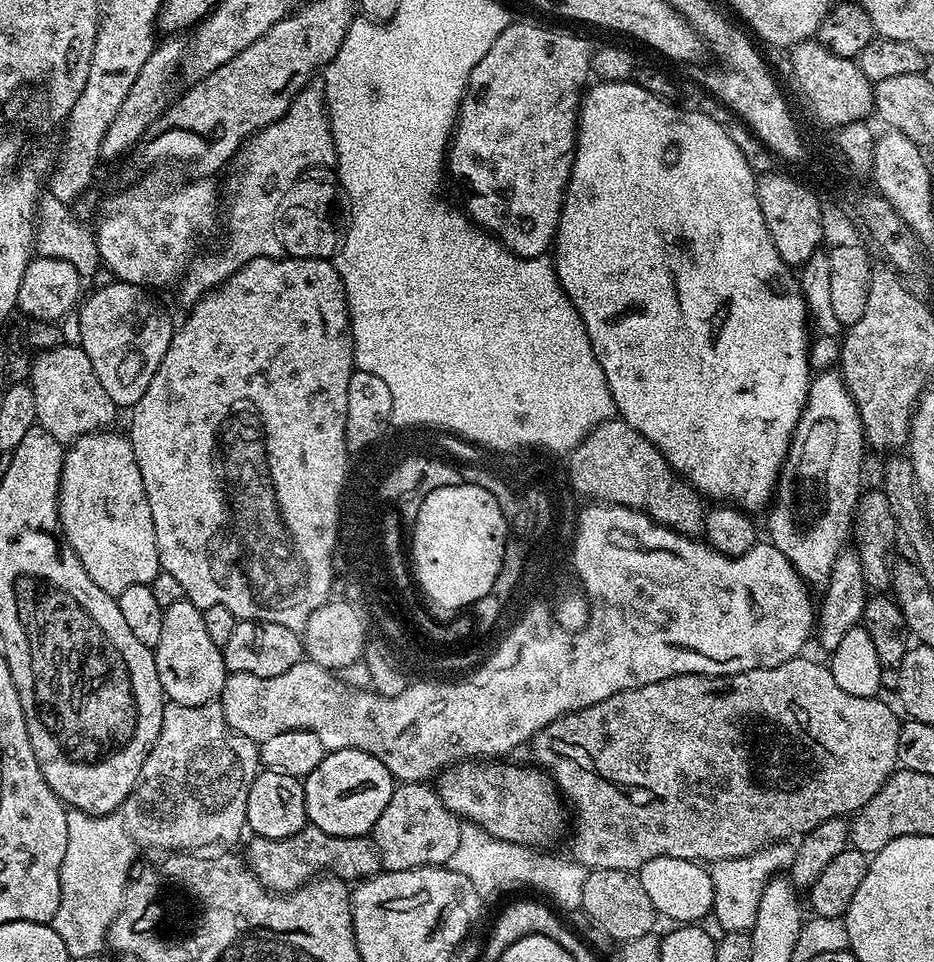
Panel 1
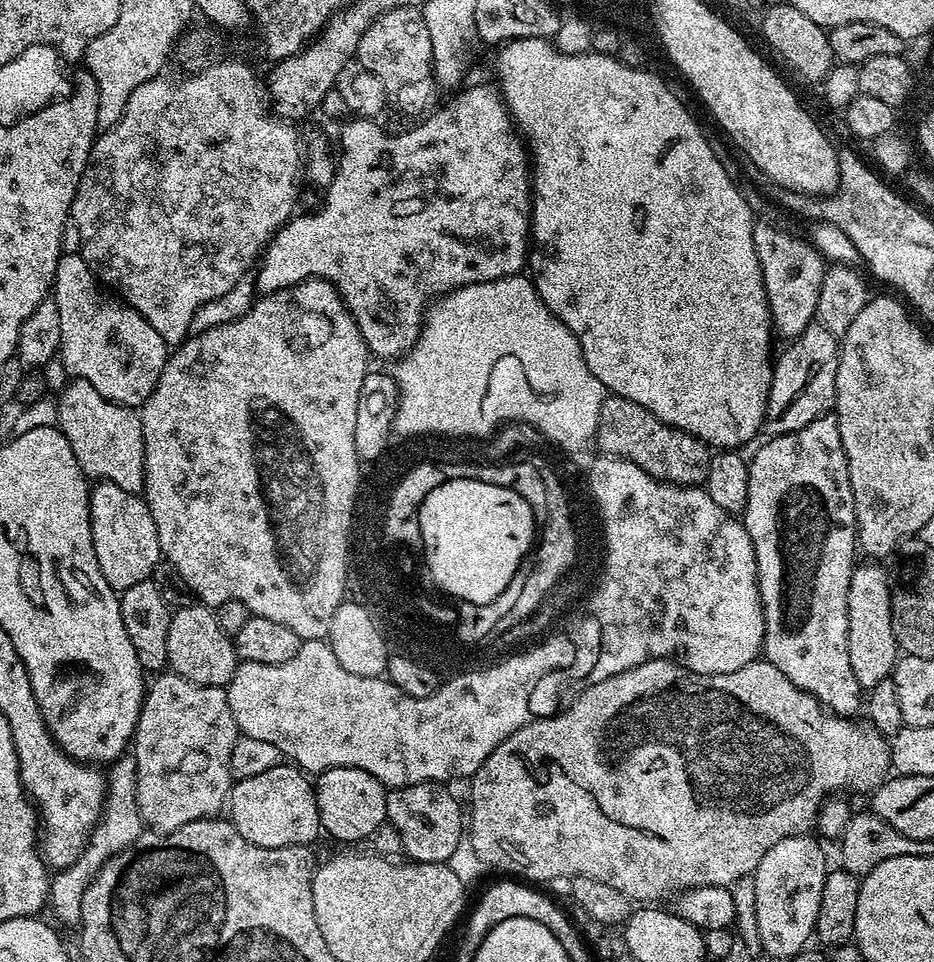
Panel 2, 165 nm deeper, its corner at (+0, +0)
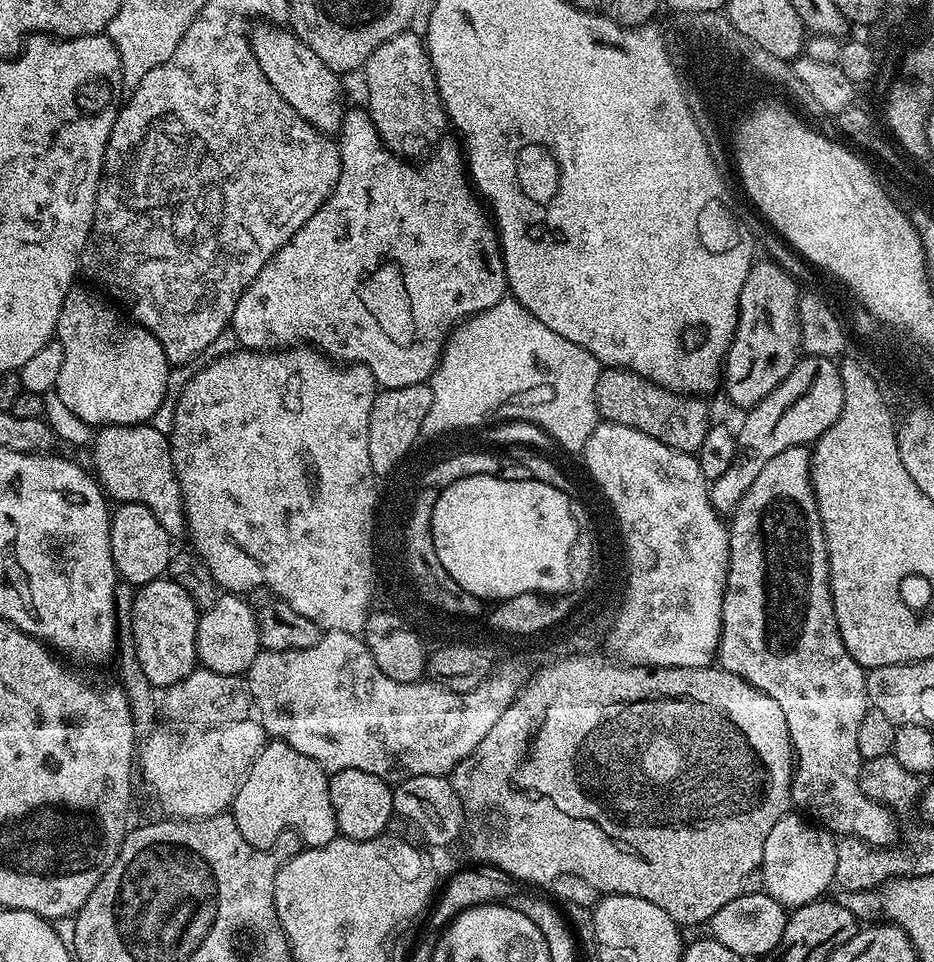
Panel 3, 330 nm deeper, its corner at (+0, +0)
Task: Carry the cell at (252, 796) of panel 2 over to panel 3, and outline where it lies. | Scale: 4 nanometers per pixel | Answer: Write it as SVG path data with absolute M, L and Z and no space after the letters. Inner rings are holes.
M269 739L254 766L250 766L250 774L246 774L246 782L242 782L230 809L242 838L250 846L270 848L286 829L292 828L309 848L326 846L326 842L337 839L328 778L329 773L314 758L298 754L286 742Z

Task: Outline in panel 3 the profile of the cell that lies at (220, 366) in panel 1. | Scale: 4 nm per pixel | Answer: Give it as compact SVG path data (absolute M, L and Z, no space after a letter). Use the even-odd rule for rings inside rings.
M297 346L294 348L285 348L283 350L273 350L270 352L254 352L251 350L237 350L228 352L225 356L209 362L204 368L196 370L195 374L186 382L185 386L174 400L173 410L173 426L170 433L170 443L172 446L172 461L174 462L174 474L178 478L178 486L182 494L182 502L184 503L184 523L186 525L187 539L192 539L190 545L191 551L198 557L202 568L212 576L220 590L228 594L243 594L251 590L254 586L266 586L272 591L273 597L277 600L284 600L290 606L294 606L294 610L298 610L298 614L305 615L310 618L310 622L314 622L324 632L345 632L351 636L363 633L364 623L367 622L370 615L370 607L368 603L374 600L374 587L368 583L369 580L369 552L368 552L368 523L369 517L374 516L372 509L372 491L371 480L368 475L368 454L366 454L366 446L364 440L354 440L352 444L352 434L354 434L354 422L360 414L368 414L368 407L374 406L374 398L378 391L378 385L374 374L370 374L370 370L364 364L346 364L337 366L333 361L329 360L322 352L317 352L311 346Z

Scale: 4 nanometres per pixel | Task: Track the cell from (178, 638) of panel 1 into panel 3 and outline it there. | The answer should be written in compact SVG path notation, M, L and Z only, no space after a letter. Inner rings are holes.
M220 594L209 609L200 612L196 635L199 667L214 670L214 674L244 676L260 651L256 612L244 601L243 595Z

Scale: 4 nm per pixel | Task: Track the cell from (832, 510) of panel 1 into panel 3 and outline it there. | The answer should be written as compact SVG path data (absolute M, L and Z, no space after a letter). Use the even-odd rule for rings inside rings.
M807 447L782 450L770 462L762 466L762 474L754 478L750 490L742 498L742 502L736 507L736 511L730 517L728 530L730 542L730 558L728 559L728 581L724 591L722 602L722 630L720 631L720 646L718 649L718 664L730 674L741 676L750 686L762 690L762 694L770 694L782 714L786 714L786 722L792 739L792 751L794 753L794 771L792 774L792 803L805 817L811 818L817 825L823 826L837 837L853 836L862 842L871 844L873 848L887 850L897 843L900 836L900 824L896 821L897 813L889 805L880 804L877 800L866 798L866 794L860 790L860 770L862 761L858 754L858 730L862 727L862 718L870 710L868 695L866 694L866 682L864 677L866 670L846 650L842 642L842 634L838 630L838 622L834 618L834 606L832 605L832 591L828 581L828 551L826 550L826 538L822 530L822 518L818 510L816 492L812 488L812 458Z

